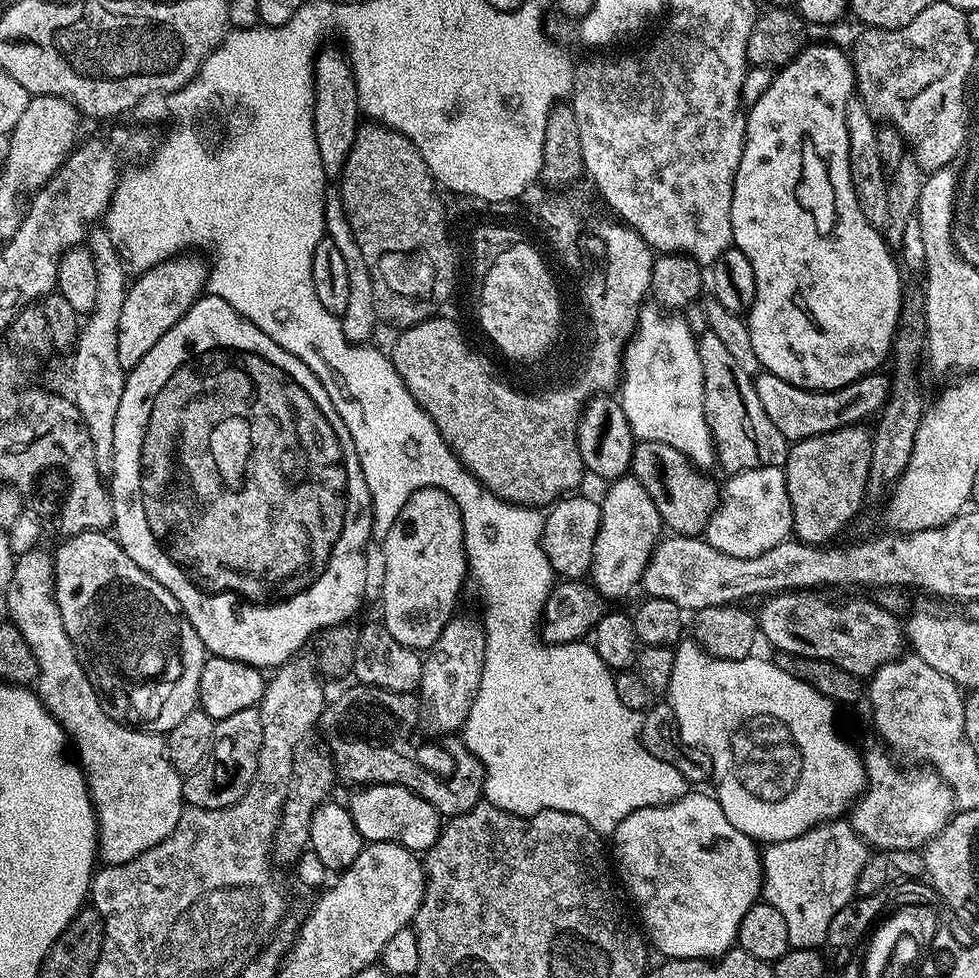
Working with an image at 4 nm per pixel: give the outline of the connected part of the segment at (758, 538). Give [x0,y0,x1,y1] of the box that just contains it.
[706,466,793,558]

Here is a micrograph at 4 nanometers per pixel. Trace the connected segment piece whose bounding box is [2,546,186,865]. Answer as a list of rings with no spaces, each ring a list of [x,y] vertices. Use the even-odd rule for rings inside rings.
[[[37,546],[34,551],[27,552],[15,561],[15,568],[9,584],[2,592],[8,603],[8,619],[11,624],[22,630],[22,638],[34,650],[34,658],[38,661],[38,670],[34,691],[46,710],[64,727],[65,737],[76,747],[75,755],[88,784],[88,793],[92,799],[92,809],[96,812],[98,829],[98,856],[105,865],[125,864],[138,854],[156,848],[178,826],[178,818],[184,813],[184,785],[181,773],[174,770],[168,760],[168,749],[163,735],[145,732],[141,729],[121,724],[106,711],[100,702],[96,688],[84,673],[78,654],[70,642],[70,634],[66,634],[66,626],[62,626],[62,614],[56,601],[56,575],[54,574],[54,556],[51,551],[43,552]]]

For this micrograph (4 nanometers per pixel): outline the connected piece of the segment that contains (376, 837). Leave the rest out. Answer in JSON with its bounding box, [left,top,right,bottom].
[346,784,442,854]

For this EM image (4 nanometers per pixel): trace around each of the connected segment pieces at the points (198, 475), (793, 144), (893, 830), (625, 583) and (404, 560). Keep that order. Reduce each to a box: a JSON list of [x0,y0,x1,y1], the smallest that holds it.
[[110,295,372,670],[732,42,906,392],[851,743,952,852],[590,478,662,601],[382,488,470,650]]

